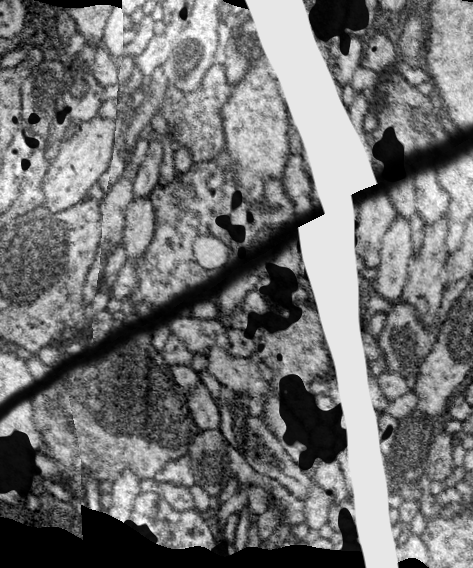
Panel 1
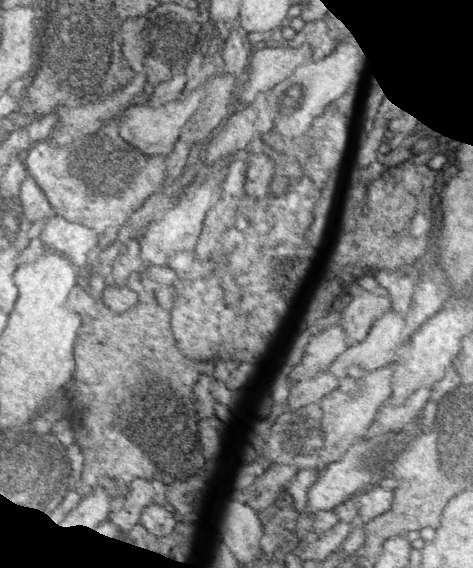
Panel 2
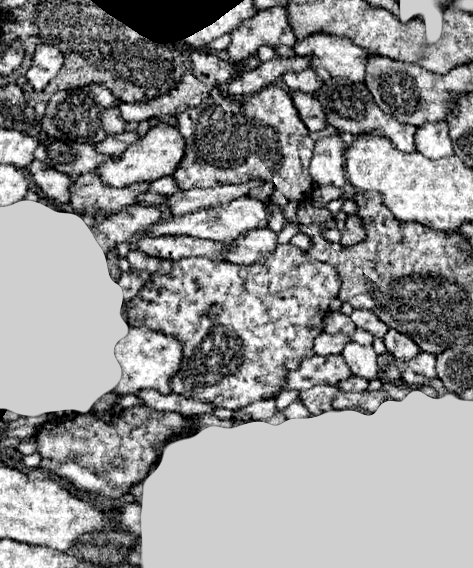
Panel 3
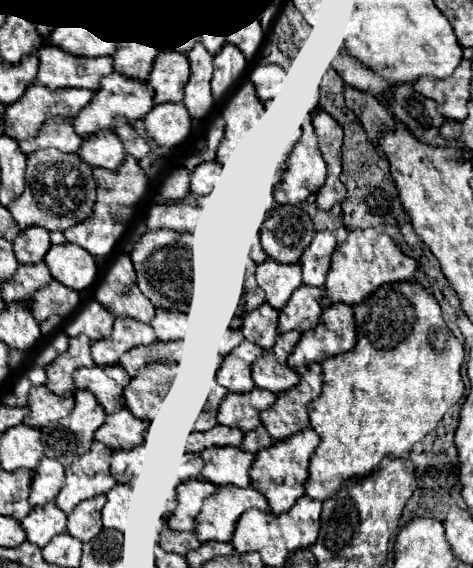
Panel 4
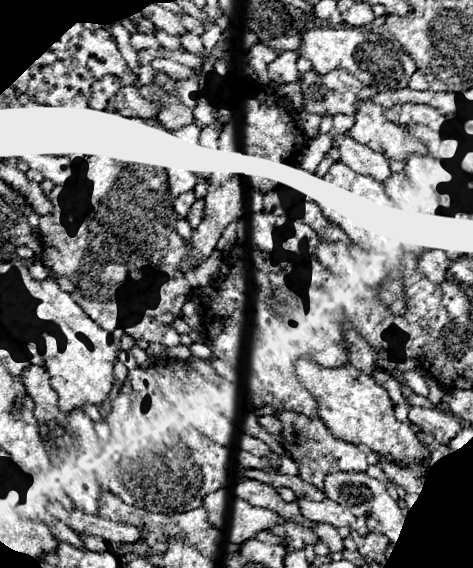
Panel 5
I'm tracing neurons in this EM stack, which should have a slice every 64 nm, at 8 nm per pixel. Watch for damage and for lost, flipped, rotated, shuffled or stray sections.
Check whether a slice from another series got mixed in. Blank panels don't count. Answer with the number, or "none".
4

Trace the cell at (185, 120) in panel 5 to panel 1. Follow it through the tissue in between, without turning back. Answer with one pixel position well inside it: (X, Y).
(204, 448)

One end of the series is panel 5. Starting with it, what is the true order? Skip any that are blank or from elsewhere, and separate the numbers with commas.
5, 1, 3, 2

